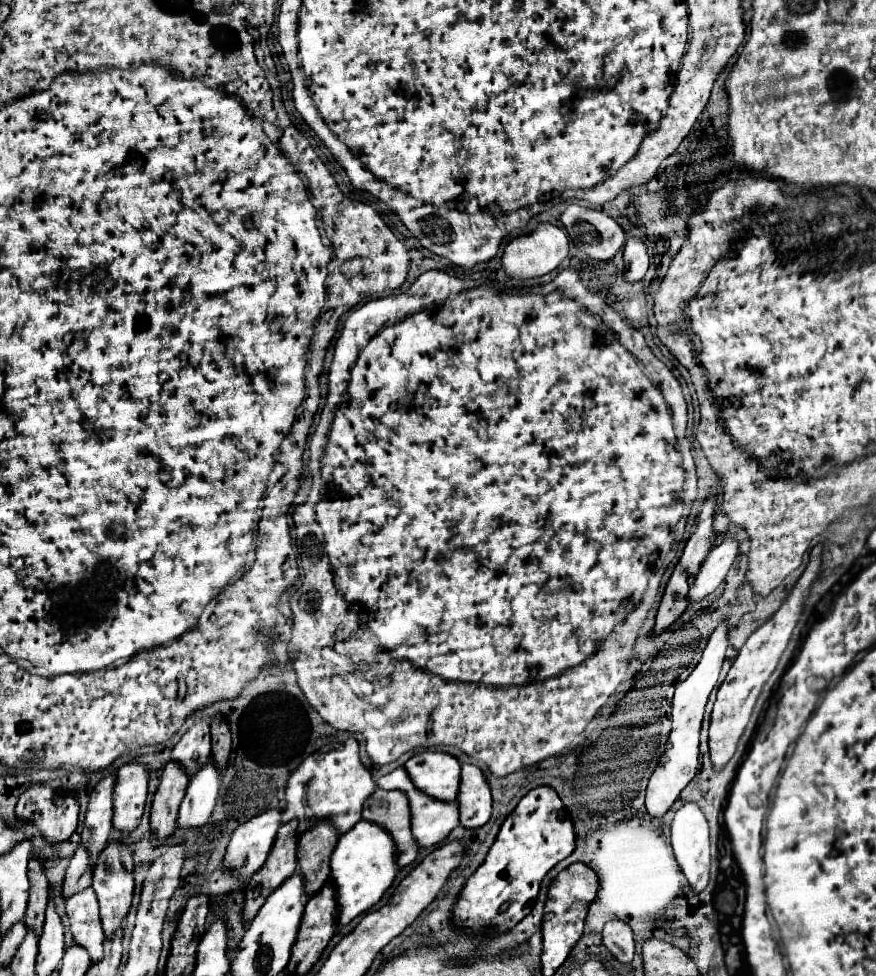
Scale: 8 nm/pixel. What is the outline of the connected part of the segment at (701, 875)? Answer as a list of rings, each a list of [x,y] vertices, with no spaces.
[[[686,802],[672,822],[672,848],[694,892],[700,892],[708,884],[710,876],[710,832],[696,802]]]

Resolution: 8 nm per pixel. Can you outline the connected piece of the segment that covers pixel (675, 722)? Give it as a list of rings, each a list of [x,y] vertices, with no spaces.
[[[722,622],[708,638],[708,644],[702,652],[698,666],[692,670],[692,674],[682,684],[676,686],[674,702],[672,702],[670,738],[668,738],[666,750],[664,750],[656,770],[650,776],[648,788],[646,788],[646,808],[652,818],[662,818],[670,810],[670,806],[676,802],[680,792],[688,786],[688,782],[694,778],[694,774],[698,770],[698,734],[700,734],[700,724],[702,724],[702,716],[704,716],[704,706],[706,706],[706,700],[708,700],[712,688],[718,684],[726,648],[728,648],[728,626],[726,626],[726,622]]]

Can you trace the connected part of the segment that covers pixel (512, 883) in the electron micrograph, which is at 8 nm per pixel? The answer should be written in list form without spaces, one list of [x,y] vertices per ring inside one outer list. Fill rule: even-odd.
[[[538,786],[534,790],[530,790],[514,808],[514,812],[504,820],[496,842],[492,844],[484,864],[476,870],[474,876],[468,878],[468,882],[464,884],[460,898],[454,906],[454,920],[468,932],[482,934],[482,930],[488,928],[496,928],[496,930],[510,930],[514,928],[524,916],[530,914],[538,892],[540,892],[540,882],[542,878],[564,858],[568,858],[574,852],[576,846],[576,834],[574,834],[574,822],[570,818],[570,814],[566,812],[560,796],[556,794],[554,788],[550,786]]]

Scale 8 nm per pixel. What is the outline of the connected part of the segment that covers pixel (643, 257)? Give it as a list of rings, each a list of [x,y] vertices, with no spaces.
[[[628,236],[626,244],[624,244],[624,262],[626,262],[626,280],[636,282],[642,280],[646,270],[648,270],[648,250],[646,244],[640,238]]]

